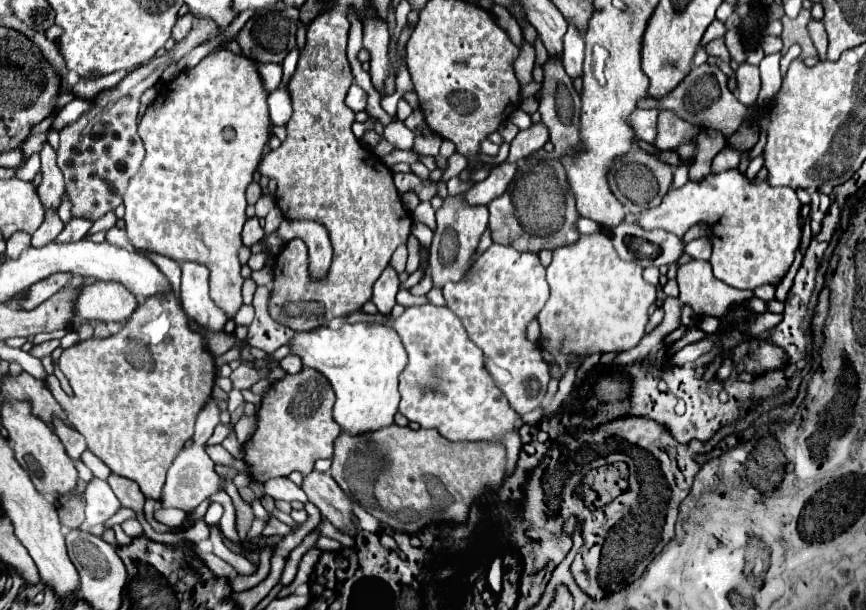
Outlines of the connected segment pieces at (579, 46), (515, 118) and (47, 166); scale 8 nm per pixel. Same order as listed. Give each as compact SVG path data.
M568 26L568 32L564 36L562 64L564 64L566 74L572 80L582 76L582 62L584 62L584 40L582 40L582 34L574 26Z
M516 110L510 118L508 118L512 124L516 124L520 130L524 130L524 128L530 128L532 126L532 120L530 120L530 114L526 114L524 110Z
M44 144L42 152L42 180L38 186L38 198L44 206L44 210L58 210L64 198L64 178L60 174L60 168L56 166L56 152L50 144Z

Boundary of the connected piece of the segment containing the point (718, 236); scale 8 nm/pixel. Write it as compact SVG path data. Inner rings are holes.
M740 170L708 174L702 182L672 188L662 204L640 212L634 222L644 230L668 230L684 236L692 224L706 224L712 232L712 272L734 288L754 290L762 284L778 286L794 262L800 246L800 200L792 188L772 188L752 182ZM716 226L720 226L716 230Z

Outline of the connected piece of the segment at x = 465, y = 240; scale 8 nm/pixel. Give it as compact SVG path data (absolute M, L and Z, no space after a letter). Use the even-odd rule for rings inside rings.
M462 196L444 198L444 206L436 212L438 228L430 246L430 276L432 286L442 288L446 282L460 282L474 266L478 242L488 226L486 206L468 206Z

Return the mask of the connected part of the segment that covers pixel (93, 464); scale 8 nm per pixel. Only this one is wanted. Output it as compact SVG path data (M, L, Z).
M86 450L84 454L82 454L82 458L80 458L90 470L92 470L92 474L96 476L96 478L102 478L102 480L106 480L112 472L110 472L110 468L98 458L98 456L94 456L90 450Z

